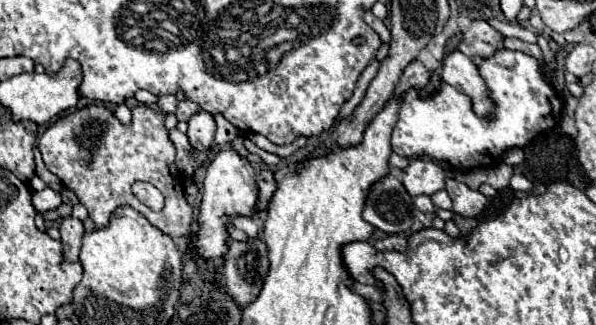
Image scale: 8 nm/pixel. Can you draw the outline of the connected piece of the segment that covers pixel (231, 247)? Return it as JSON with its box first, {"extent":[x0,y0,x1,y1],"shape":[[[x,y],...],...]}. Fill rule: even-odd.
{"extent":[223,234,269,308],"shape":[[[263,234],[247,244],[239,240],[227,240],[227,256],[223,258],[223,280],[227,292],[235,302],[245,308],[259,296],[263,280],[269,272],[267,244],[263,244]]]}

